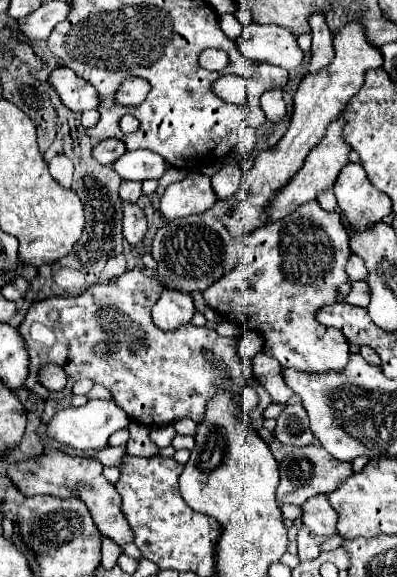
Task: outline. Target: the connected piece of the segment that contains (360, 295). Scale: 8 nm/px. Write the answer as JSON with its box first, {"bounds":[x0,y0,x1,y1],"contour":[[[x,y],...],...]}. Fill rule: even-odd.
{"bounds":[347,281,369,307],"contour":[[[351,281],[351,291],[347,295],[347,303],[357,305],[357,307],[367,307],[369,305],[369,287],[365,281]]]}

